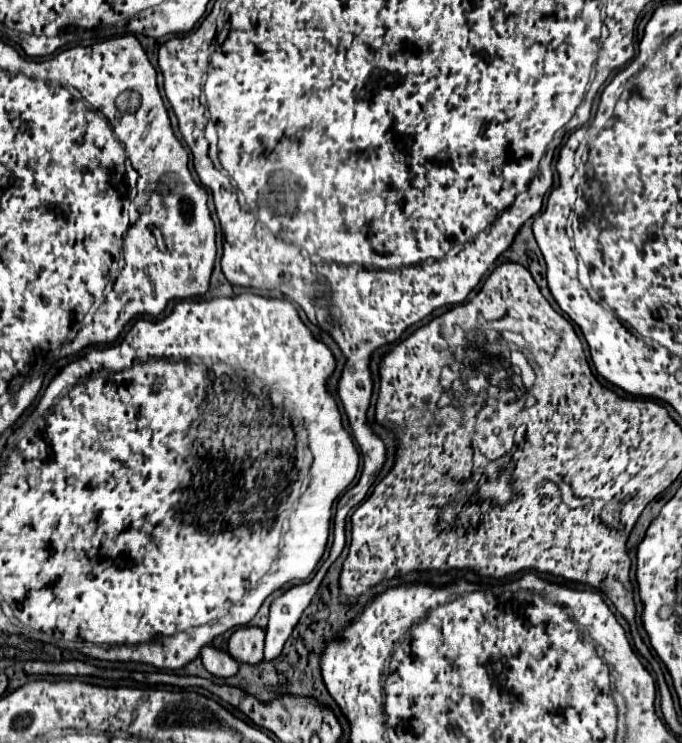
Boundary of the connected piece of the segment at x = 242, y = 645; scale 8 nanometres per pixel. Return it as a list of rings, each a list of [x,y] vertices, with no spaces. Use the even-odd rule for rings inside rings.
[[[255,626],[237,628],[229,640],[229,654],[239,664],[259,664],[263,660],[263,640],[265,632]]]

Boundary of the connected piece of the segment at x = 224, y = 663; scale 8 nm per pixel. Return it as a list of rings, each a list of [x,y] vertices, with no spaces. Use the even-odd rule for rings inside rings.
[[[205,646],[201,650],[201,660],[203,660],[205,670],[217,678],[231,678],[239,670],[237,662],[233,662],[233,658],[229,658],[227,652],[221,652],[213,646]]]

